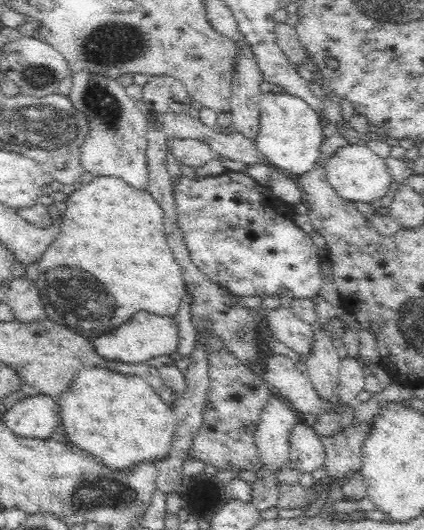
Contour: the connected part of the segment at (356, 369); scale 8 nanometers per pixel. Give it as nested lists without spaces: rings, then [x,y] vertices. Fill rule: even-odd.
[[[353,357],[341,359],[339,382],[337,382],[337,398],[348,405],[357,401],[357,394],[364,389],[364,378],[361,365]]]

